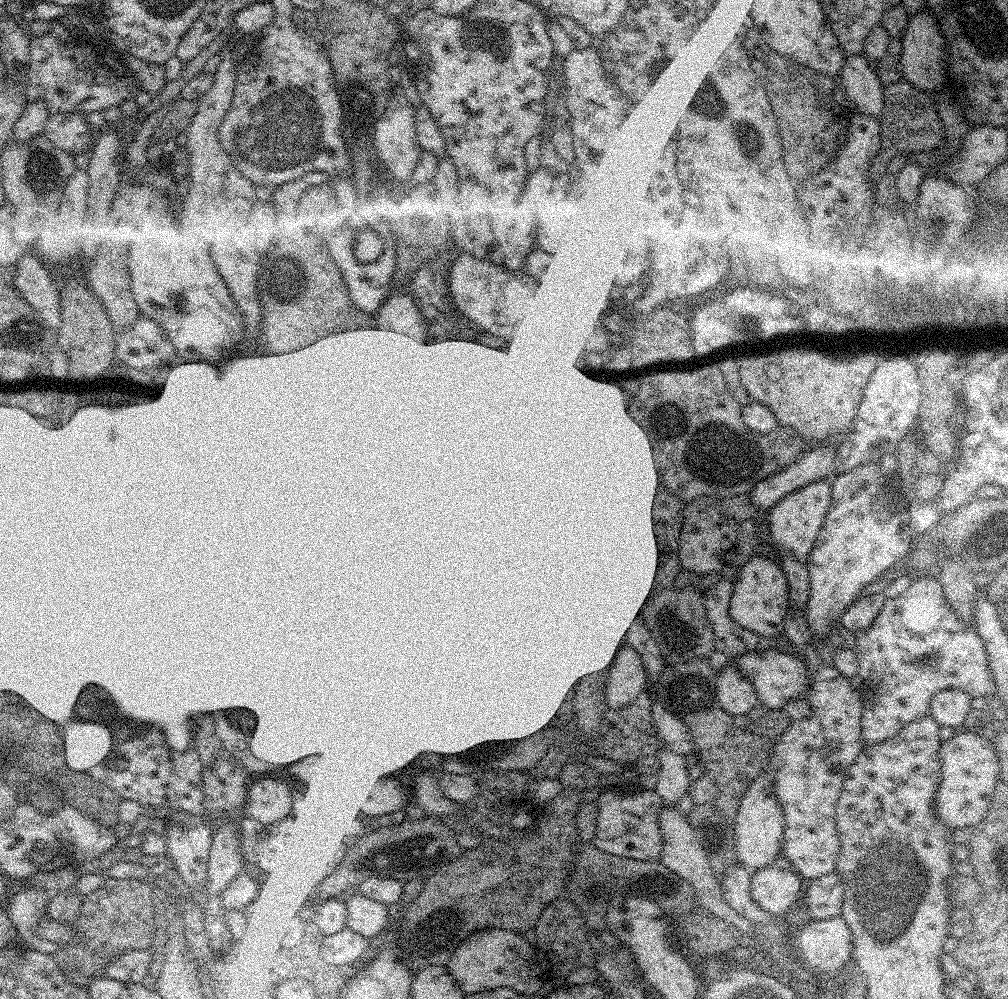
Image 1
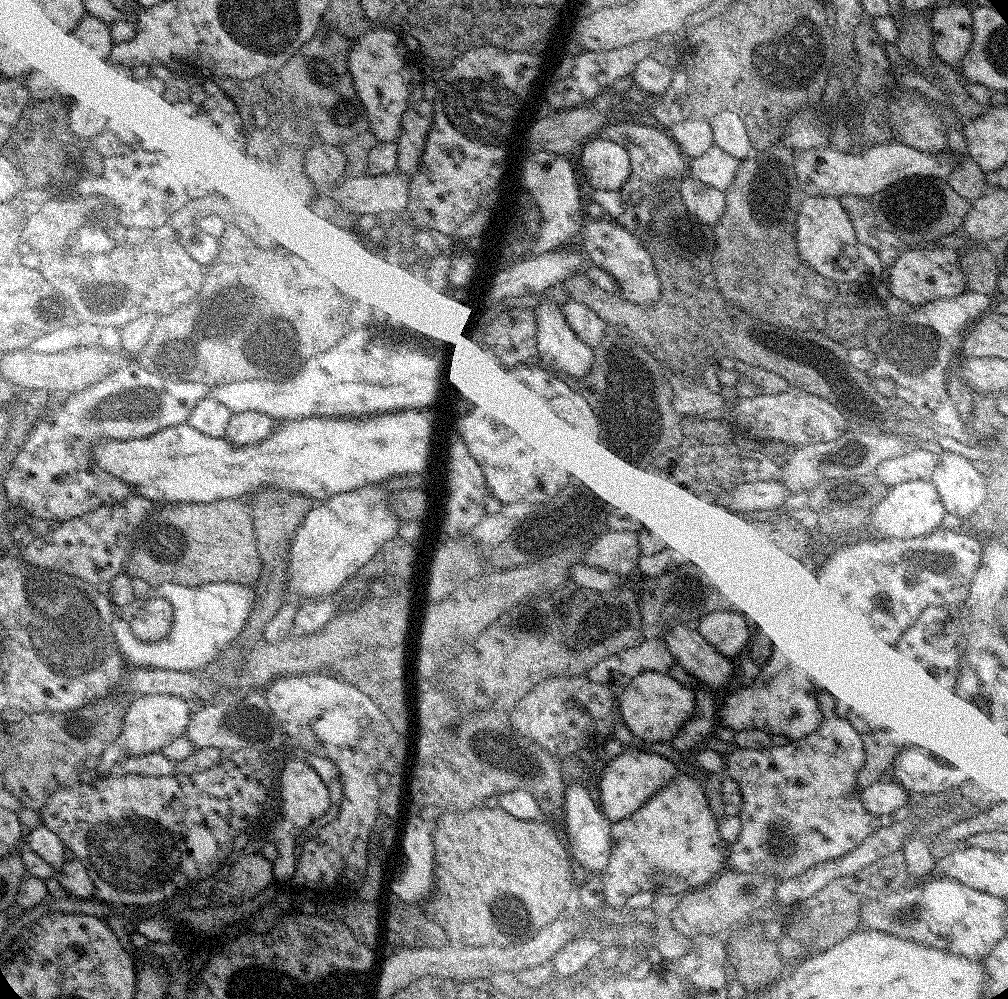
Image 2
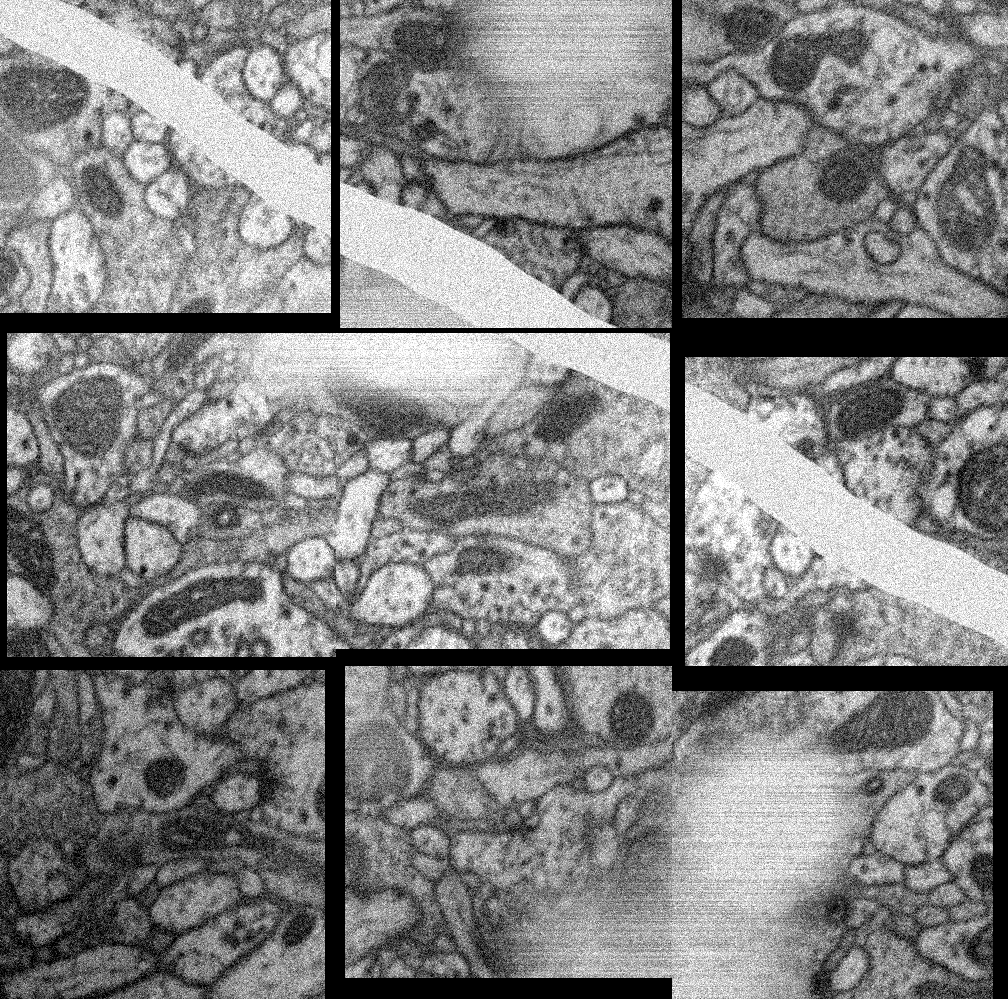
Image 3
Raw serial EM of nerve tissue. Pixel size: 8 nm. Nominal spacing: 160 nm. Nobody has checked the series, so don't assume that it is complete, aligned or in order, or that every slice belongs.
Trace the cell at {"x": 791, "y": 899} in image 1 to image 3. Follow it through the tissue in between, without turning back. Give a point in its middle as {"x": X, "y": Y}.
{"x": 100, "y": 529}

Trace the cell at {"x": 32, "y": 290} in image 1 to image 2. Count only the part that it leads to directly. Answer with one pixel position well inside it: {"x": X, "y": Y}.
{"x": 83, "y": 335}

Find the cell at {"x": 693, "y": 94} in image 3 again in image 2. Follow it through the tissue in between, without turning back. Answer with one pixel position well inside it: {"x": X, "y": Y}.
{"x": 250, "y": 428}

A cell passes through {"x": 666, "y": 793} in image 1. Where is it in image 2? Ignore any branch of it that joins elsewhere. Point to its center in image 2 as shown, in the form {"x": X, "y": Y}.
{"x": 754, "y": 496}

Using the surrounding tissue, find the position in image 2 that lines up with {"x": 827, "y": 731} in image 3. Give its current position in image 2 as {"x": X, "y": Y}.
{"x": 331, "y": 979}

